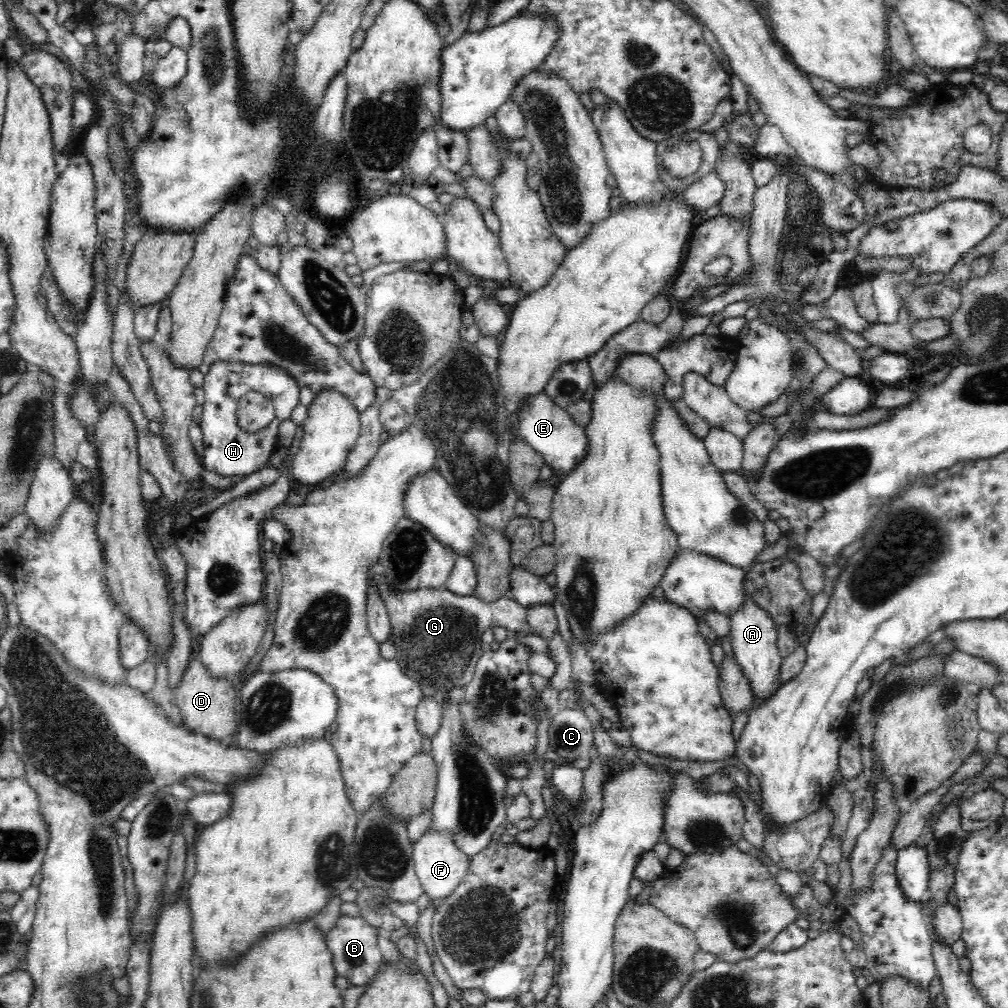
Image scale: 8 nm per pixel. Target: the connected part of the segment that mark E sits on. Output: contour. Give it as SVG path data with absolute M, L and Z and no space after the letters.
M545 392L529 398L519 412L519 436L542 457L544 464L552 469L552 476L558 477L557 485L553 487L554 492L561 480L583 462L589 448L585 429L576 424L567 410L556 406Z

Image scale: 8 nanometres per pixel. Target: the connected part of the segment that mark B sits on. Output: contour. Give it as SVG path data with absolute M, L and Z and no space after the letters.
M340 915L334 928L325 936L327 948L332 956L334 974L346 978L349 982L347 988L368 983L385 962L376 941L376 929L362 917L351 918Z

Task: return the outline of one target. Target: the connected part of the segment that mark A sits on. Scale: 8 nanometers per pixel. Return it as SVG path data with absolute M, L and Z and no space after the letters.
M748 596L745 603L729 619L735 659L749 681L751 692L756 699L756 706L762 706L770 702L778 689L782 687L780 670L783 658L777 645L777 626L774 625L768 613L758 607Z

